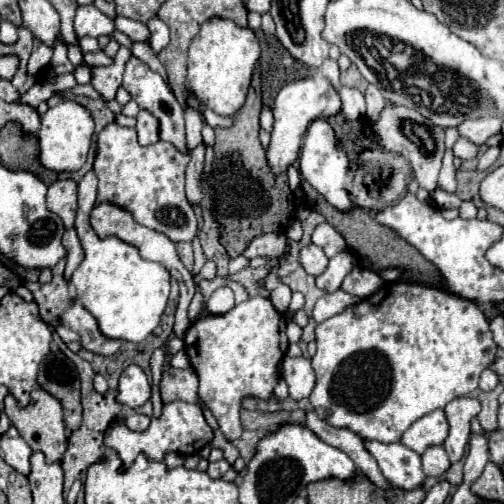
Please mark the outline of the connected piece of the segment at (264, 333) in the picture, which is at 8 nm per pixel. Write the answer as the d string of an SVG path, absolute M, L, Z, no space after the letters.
M254 296L240 304L236 304L226 314L208 314L192 322L184 336L184 352L190 358L190 364L198 376L198 396L200 400L212 410L216 416L222 434L232 442L242 434L240 426L240 402L244 398L260 398L268 400L272 396L274 386L280 380L280 362L288 350L288 338L286 338L286 318L282 312L274 308L270 298Z

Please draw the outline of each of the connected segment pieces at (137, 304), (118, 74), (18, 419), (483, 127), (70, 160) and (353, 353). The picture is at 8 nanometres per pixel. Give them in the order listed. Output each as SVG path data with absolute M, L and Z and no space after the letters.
M90 170L78 183L76 232L84 248L84 260L72 274L78 302L96 318L100 332L112 340L142 342L160 324L170 294L170 274L158 262L140 258L138 250L118 238L98 238L90 226L89 216L96 200L98 178Z
M120 46L118 54L114 56L114 64L106 66L106 68L92 68L92 80L90 84L96 88L96 92L100 92L102 98L106 100L114 100L118 86L122 84L122 74L124 74L124 64L128 62L128 58L132 56L130 48Z
M36 386L32 390L32 400L26 408L20 408L16 404L16 400L12 396L6 396L6 414L10 418L10 422L18 428L20 436L26 440L26 444L34 450L34 452L42 452L50 462L60 462L64 452L66 452L66 426L62 420L62 406L60 402L50 396L48 392L44 392L40 386Z
M484 116L484 118L474 118L474 120L464 120L458 130L460 136L472 140L474 144L484 144L490 136L498 134L502 126L502 116Z
M60 102L54 108L48 108L48 112L42 116L42 126L38 130L38 142L40 142L40 156L38 162L54 172L76 172L84 166L90 142L94 134L94 122L90 112L76 104L76 102Z
M414 282L384 284L370 298L316 326L318 352L312 358L316 386L310 394L314 412L334 428L348 428L364 440L400 442L402 434L432 410L478 388L480 374L496 358L496 342L484 314L470 300Z

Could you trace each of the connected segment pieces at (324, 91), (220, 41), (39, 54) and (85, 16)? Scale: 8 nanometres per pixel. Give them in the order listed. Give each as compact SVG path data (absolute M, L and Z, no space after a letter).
M304 78L304 80L294 80L282 86L282 90L274 100L274 128L270 132L272 136L270 146L266 148L266 160L272 172L282 174L290 164L296 162L300 154L302 138L312 120L330 118L330 116L336 116L338 112L340 112L340 96L326 78Z
M212 18L192 40L187 59L187 85L204 106L220 116L234 116L244 100L260 58L260 44L250 28L238 28L232 20Z
M36 40L32 56L28 60L28 74L38 76L38 72L50 64L50 58L52 58L52 48L48 48L46 44L42 44L40 40Z
M94 4L78 6L76 16L74 16L74 32L78 38L82 38L82 36L98 38L102 34L110 36L114 30L116 30L114 20L104 16Z

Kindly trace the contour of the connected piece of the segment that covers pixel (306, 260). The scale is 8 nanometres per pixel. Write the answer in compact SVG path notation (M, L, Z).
M310 244L306 248L302 248L300 252L300 264L306 272L310 272L310 276L320 276L326 266L328 266L328 258L324 254L324 250L316 244Z

